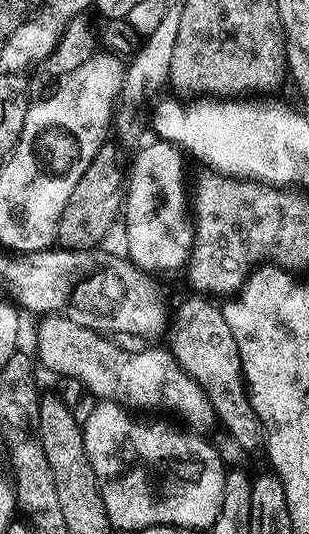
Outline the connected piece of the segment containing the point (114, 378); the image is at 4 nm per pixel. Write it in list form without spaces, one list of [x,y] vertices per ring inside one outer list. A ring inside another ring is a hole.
[[[49,313],[46,314],[42,319],[45,320],[43,320],[42,323],[37,327],[38,356],[36,355],[36,358],[39,360],[39,363],[39,358],[41,358],[41,363],[46,367],[47,370],[54,371],[54,373],[57,375],[66,375],[66,377],[69,379],[78,379],[78,381],[81,382],[83,386],[90,387],[90,389],[98,395],[96,397],[98,400],[108,401],[110,403],[120,403],[121,406],[126,409],[134,409],[133,407],[146,407],[146,409],[149,411],[174,411],[174,413],[177,414],[179,418],[186,419],[186,421],[190,423],[186,424],[188,424],[188,426],[197,433],[209,433],[209,430],[211,430],[212,427],[215,427],[215,424],[217,423],[217,414],[213,412],[213,406],[207,397],[207,393],[203,393],[203,389],[197,384],[197,382],[193,380],[191,376],[189,376],[189,374],[186,373],[186,371],[184,371],[184,369],[182,369],[182,367],[179,365],[179,361],[175,361],[172,351],[166,349],[164,346],[161,346],[161,348],[153,347],[157,345],[149,345],[146,346],[145,350],[137,351],[134,355],[132,355],[123,349],[119,349],[119,345],[112,338],[106,337],[104,334],[102,334],[102,332],[94,329],[92,326],[86,325],[84,322],[81,324],[76,323],[76,321],[73,319],[68,319],[68,317],[65,316],[65,313]]]

